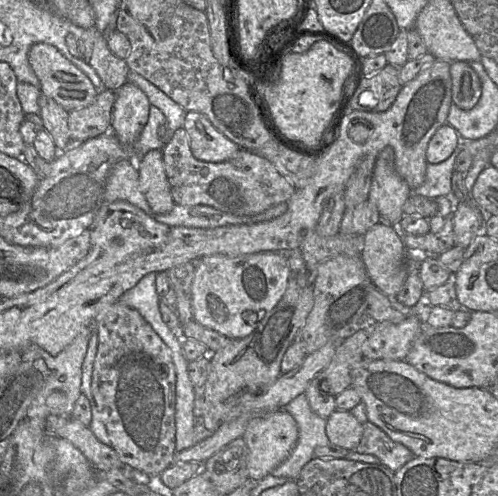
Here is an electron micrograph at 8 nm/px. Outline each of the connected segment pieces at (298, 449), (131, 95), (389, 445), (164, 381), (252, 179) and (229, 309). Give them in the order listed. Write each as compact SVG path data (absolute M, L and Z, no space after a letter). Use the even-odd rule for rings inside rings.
M305 394L298 395L283 409L295 419L299 436L288 458L270 474L295 480L303 466L314 457L315 448L331 442L326 434L326 419L311 409Z
M126 82L115 93L110 131L122 144L132 146L148 121L150 102L131 82Z
M370 421L362 424L361 440L354 451L376 456L380 463L396 472L415 456L406 446L393 441L383 430Z
M120 301L96 318L98 350L92 394L120 460L152 477L171 466L175 449L176 369L172 352L141 314Z
M184 127L177 129L171 140L164 145L162 157L173 200L175 204L182 206L207 205L232 215L249 216L261 213L274 205L288 202L296 190L287 178L257 152L240 149L233 159L218 163L196 159L191 152Z
M286 252L205 256L197 261L194 271L191 287L193 320L230 340L243 339L280 301L289 276Z

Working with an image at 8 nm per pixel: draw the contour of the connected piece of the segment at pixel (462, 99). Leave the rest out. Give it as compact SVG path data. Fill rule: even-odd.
M454 61L450 64L452 80L452 103L462 110L471 110L479 101L482 88L477 73L468 62Z

